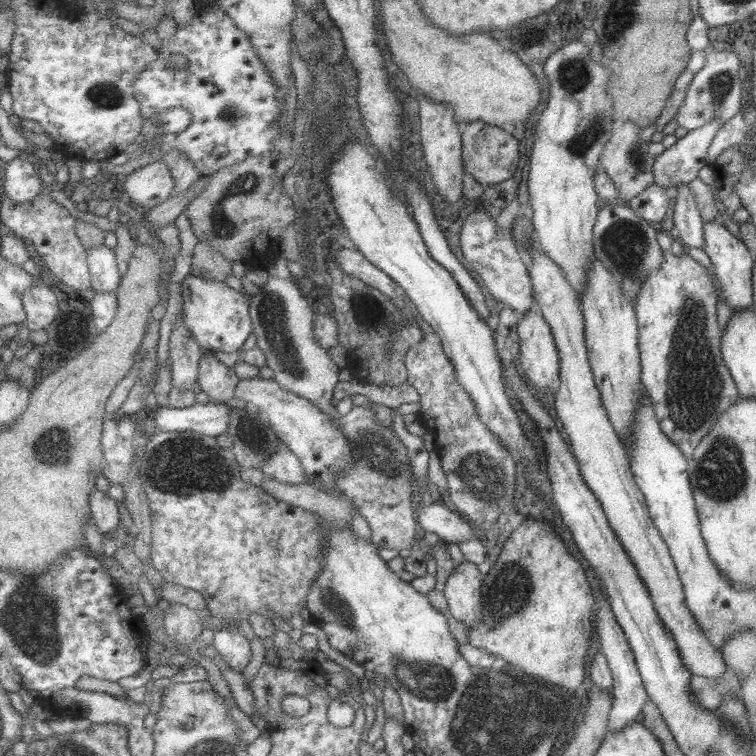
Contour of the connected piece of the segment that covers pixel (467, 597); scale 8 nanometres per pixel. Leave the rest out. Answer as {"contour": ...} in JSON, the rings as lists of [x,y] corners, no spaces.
{"contour":[[[466,561],[458,566],[445,590],[449,615],[465,623],[468,628],[476,628],[483,619],[482,575],[476,564]]]}

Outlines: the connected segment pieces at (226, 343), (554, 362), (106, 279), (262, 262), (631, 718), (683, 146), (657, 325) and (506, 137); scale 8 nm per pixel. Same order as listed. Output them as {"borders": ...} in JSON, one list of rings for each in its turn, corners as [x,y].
{"borders":[[[[189,274],[181,286],[183,293],[182,315],[185,325],[194,333],[206,351],[235,353],[242,350],[250,334],[255,332],[251,313],[251,300],[222,280],[206,280]]],[[[537,308],[520,316],[517,324],[520,343],[520,368],[531,386],[556,390],[559,380],[560,357],[551,326]]],[[[107,245],[90,248],[90,264],[93,272],[92,289],[96,292],[119,292],[124,273],[120,270],[116,249]]],[[[270,154],[250,157],[233,167],[223,168],[210,175],[210,184],[190,204],[187,215],[193,224],[193,232],[201,242],[223,252],[232,262],[240,262],[256,268],[271,268],[275,258],[281,255],[284,230],[298,220],[294,198],[286,193],[283,174],[276,170],[276,161]]],[[[605,592],[603,593],[606,604],[598,611],[598,618],[595,623],[596,630],[600,636],[602,648],[600,651],[604,653],[607,658],[612,676],[613,676],[613,704],[609,712],[607,732],[619,732],[632,724],[634,721],[641,719],[641,712],[644,704],[649,700],[647,689],[644,686],[639,668],[632,652],[631,646],[622,627],[618,624],[611,606],[607,601]]],[[[718,119],[699,126],[682,137],[674,146],[655,157],[655,182],[672,189],[675,184],[692,182],[708,169],[707,154],[723,124]]],[[[671,249],[663,250],[662,264],[648,273],[635,296],[641,383],[647,396],[651,398],[662,432],[688,460],[700,444],[702,436],[706,436],[716,426],[716,421],[721,418],[722,413],[740,397],[720,350],[722,330],[716,317],[718,295],[706,271],[688,252],[675,255]]],[[[477,120],[465,125],[463,141],[465,142],[467,172],[477,178],[478,182],[498,184],[498,182],[512,178],[512,174],[516,172],[518,162],[520,162],[518,160],[520,158],[520,144],[512,136],[512,132],[508,134],[508,130],[504,132],[502,127],[490,126],[483,120]]]]}

